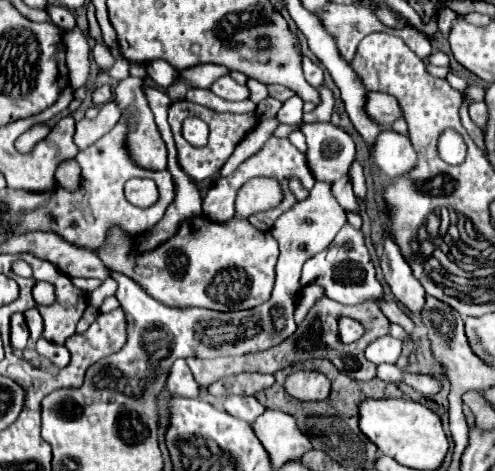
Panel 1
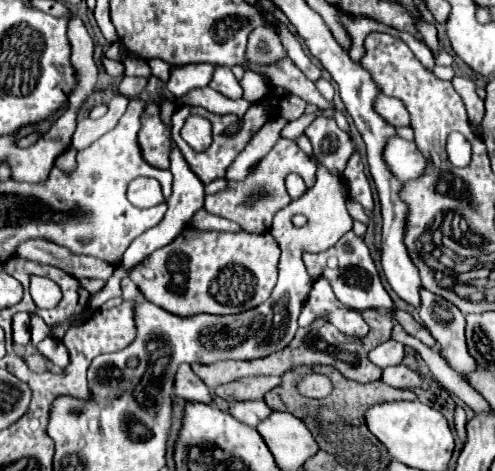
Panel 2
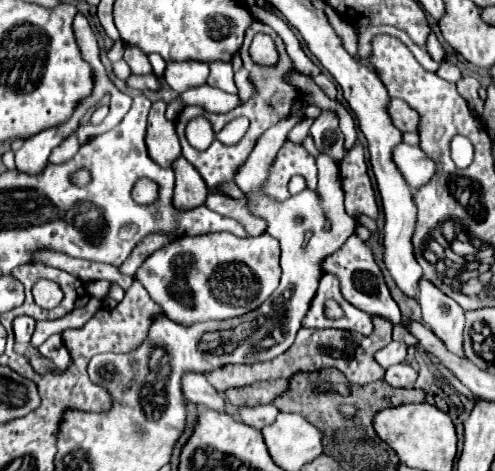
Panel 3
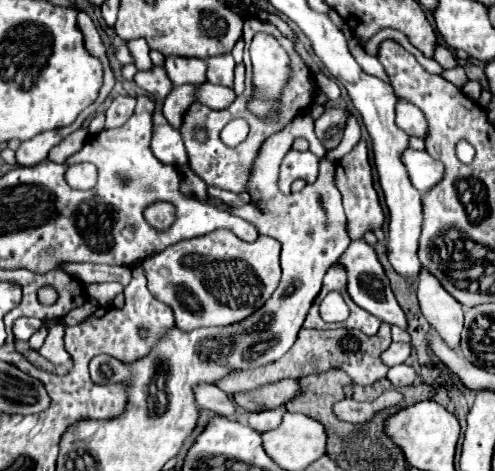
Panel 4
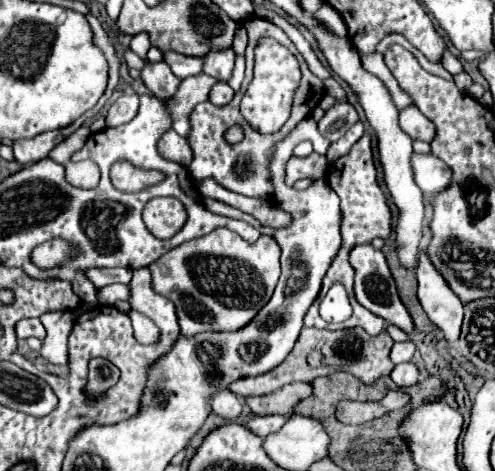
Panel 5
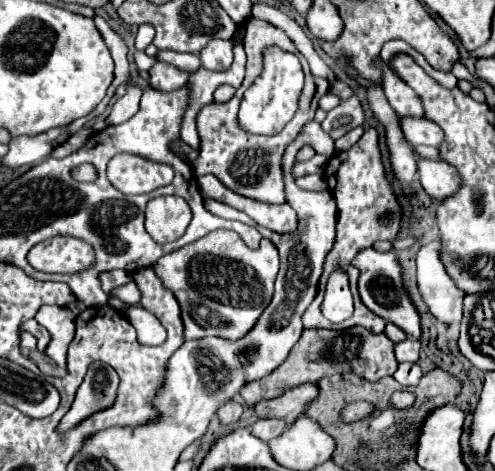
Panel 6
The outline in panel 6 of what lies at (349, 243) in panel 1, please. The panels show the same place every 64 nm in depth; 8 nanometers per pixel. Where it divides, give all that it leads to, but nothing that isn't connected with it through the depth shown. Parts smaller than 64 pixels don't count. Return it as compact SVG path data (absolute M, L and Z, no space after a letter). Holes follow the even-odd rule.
M364 248L356 254L352 264L360 270L358 276L358 292L366 308L370 308L374 314L384 318L386 322L396 324L402 328L410 338L420 336L420 318L416 308L412 306L408 294L402 288L402 278L400 278L400 266L396 262L396 256L392 252L378 252L374 248Z

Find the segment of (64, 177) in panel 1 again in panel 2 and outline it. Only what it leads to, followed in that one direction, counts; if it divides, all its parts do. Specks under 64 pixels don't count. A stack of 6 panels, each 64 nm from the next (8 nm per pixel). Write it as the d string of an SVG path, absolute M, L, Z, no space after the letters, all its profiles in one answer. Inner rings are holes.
M70 150L64 156L60 156L60 160L56 160L56 168L70 174L76 168L76 150Z

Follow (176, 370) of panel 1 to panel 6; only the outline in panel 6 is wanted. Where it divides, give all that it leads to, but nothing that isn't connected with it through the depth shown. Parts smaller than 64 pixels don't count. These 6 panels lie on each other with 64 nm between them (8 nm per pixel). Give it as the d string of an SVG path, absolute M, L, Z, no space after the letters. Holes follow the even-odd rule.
M226 400L216 414L218 414L222 424L234 424L242 414L242 404L238 404L234 400Z

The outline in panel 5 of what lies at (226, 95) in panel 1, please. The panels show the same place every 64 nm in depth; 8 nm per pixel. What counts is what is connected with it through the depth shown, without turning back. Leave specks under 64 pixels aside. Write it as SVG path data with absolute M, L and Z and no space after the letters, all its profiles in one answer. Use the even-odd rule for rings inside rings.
M210 52L204 58L204 74L220 80L220 82L228 82L232 76L232 68L234 68L234 52Z

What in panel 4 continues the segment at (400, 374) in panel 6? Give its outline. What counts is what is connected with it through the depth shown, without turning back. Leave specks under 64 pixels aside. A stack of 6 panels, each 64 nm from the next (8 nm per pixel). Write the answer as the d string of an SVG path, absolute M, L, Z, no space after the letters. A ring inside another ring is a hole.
M398 364L398 366L392 366L388 370L388 380L396 386L396 388L404 388L404 386L410 386L416 382L416 374L412 374L410 370L406 370L410 366L406 364Z

